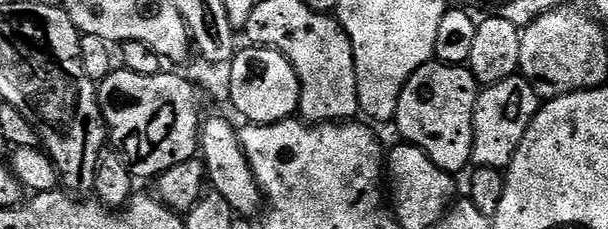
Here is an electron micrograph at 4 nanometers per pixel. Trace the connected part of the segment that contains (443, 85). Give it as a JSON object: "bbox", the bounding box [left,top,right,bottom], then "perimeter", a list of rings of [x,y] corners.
{"bbox":[394,62,477,174],"perimeter":[[[439,62],[423,64],[406,82],[398,98],[394,127],[407,143],[421,148],[434,166],[457,174],[472,164],[472,123],[477,95],[477,82],[467,67]]]}

